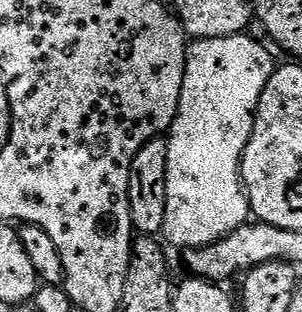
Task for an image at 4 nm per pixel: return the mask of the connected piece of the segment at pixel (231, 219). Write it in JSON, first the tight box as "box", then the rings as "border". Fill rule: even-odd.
{"box":[161,34,277,250],"border":[[[240,34],[195,40],[188,47],[179,109],[166,137],[165,222],[161,233],[162,239],[178,250],[216,244],[242,224],[248,223],[249,205],[247,193],[243,191],[241,171],[243,151],[251,137],[261,94],[277,67],[277,61],[271,57],[272,49],[264,44],[258,44],[251,34]]]}

